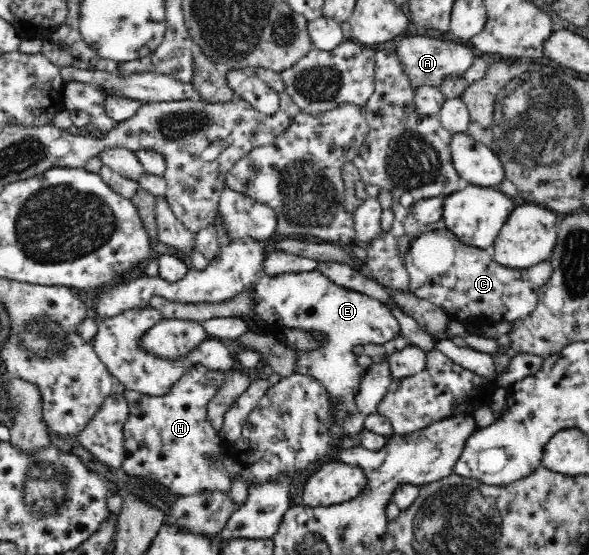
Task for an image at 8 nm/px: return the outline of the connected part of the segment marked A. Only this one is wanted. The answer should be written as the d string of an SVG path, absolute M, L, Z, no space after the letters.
M400 35L396 38L395 51L413 87L422 87L422 85L439 87L444 77L461 77L464 71L472 65L472 61L478 57L474 53L474 49L468 49L466 45L458 45L458 43L452 43L452 41L406 35Z

